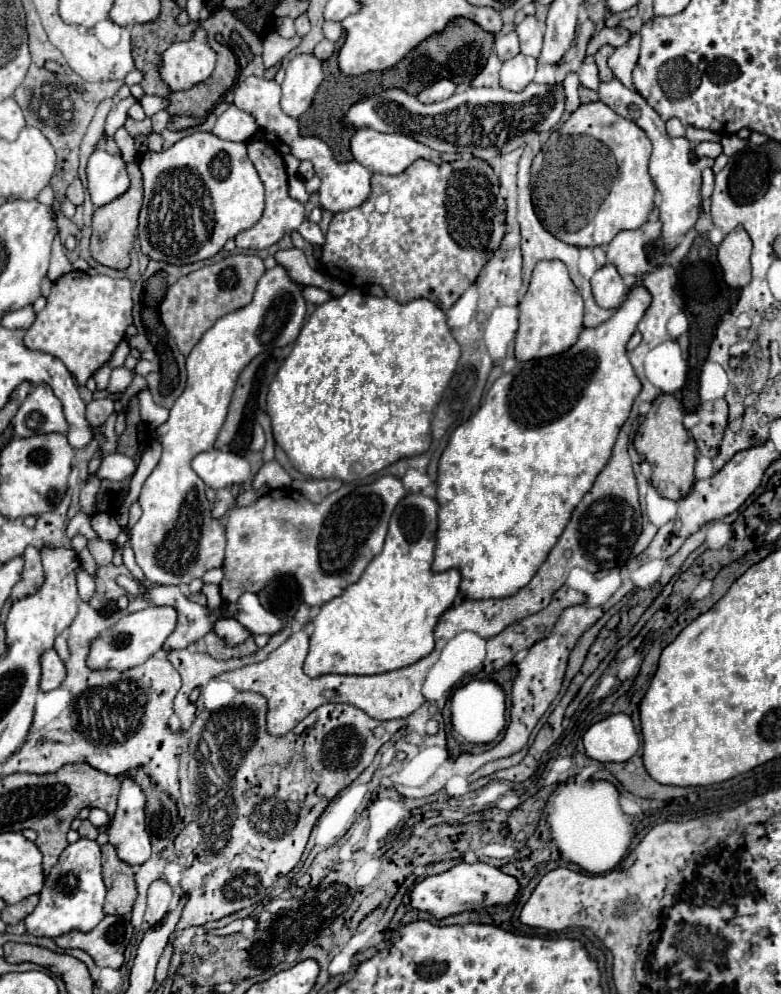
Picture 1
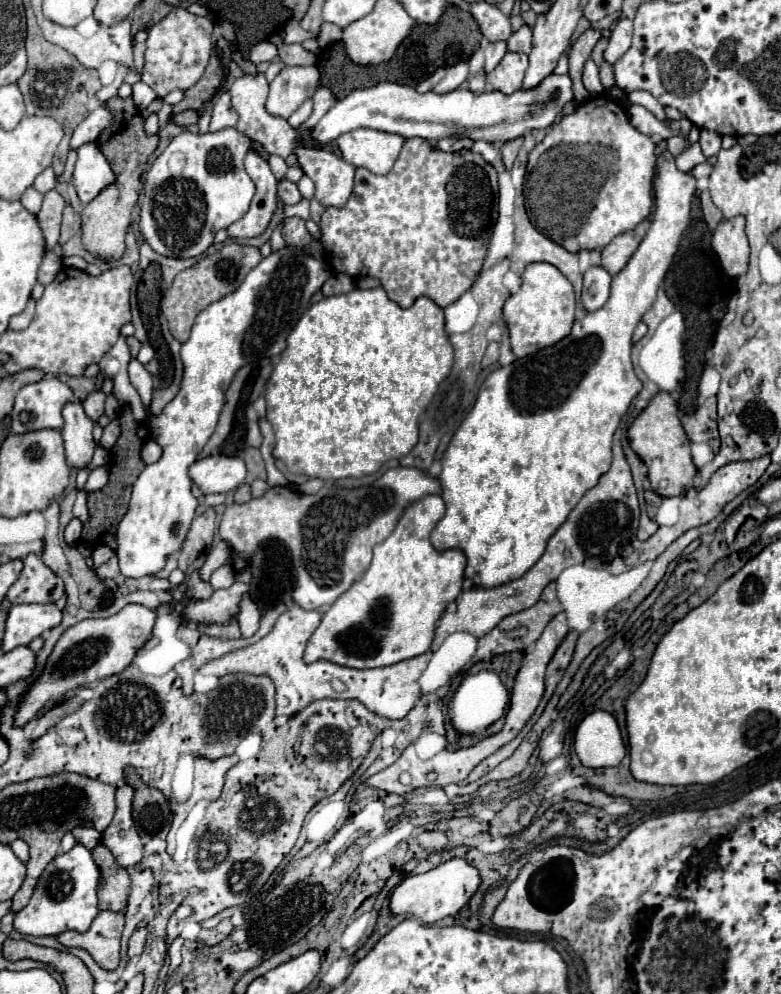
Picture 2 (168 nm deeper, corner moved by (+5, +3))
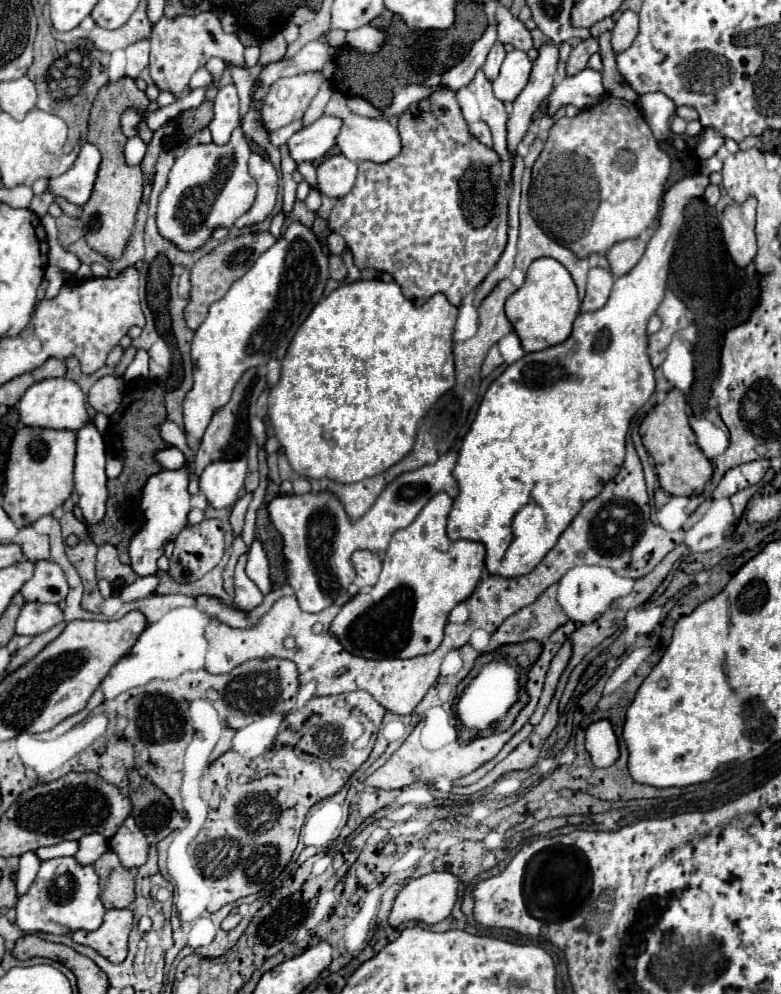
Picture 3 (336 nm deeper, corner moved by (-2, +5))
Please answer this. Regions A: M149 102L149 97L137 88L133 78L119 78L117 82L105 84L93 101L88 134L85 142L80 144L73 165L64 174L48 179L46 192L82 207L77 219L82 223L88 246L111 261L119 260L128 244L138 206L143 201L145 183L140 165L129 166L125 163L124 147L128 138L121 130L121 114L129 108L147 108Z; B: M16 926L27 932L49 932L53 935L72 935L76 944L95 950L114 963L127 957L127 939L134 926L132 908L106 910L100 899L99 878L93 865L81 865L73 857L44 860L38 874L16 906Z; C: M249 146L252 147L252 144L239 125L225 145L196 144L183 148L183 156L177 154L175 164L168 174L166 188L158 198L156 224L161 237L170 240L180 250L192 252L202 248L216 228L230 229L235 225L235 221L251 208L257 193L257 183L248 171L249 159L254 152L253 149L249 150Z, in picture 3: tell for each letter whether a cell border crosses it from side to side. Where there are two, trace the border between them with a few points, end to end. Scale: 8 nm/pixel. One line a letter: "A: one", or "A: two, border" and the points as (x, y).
A: two, border (85, 142), (89, 141), (98, 150), (100, 163), (91, 193), (82, 207)
B: two, border (106, 910), (102, 922), (96, 929), (77, 929), (71, 934)
C: one

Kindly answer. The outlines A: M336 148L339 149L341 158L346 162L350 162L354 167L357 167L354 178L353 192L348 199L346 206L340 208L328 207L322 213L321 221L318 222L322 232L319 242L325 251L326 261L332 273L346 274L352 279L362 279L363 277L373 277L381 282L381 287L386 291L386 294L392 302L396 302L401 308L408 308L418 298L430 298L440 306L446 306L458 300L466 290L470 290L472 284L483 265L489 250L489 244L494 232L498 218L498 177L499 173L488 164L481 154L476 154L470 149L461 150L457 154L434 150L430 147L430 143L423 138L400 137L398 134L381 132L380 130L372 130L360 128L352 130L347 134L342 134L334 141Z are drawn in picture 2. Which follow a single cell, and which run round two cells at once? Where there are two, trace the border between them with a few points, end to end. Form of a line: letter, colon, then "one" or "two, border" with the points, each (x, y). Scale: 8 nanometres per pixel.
A: two, border (406, 139), (392, 167), (386, 173), (373, 173), (366, 167), (357, 167)

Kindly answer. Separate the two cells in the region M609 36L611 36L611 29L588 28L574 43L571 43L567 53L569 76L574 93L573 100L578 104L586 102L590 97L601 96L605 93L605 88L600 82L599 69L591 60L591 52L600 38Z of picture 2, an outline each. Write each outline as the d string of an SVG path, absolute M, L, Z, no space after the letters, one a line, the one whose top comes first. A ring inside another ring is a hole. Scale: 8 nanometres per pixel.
M588 28L574 43L571 43L571 48L569 49L569 53L567 53L569 76L574 93L573 100L578 104L586 102L591 97L590 92L584 88L583 84L583 68L585 63L588 59L591 59L591 52L598 40L609 36L611 36L611 29L595 30L594 28Z
M588 59L583 68L583 84L591 97L601 96L605 93L605 88L600 82L599 69L591 59Z

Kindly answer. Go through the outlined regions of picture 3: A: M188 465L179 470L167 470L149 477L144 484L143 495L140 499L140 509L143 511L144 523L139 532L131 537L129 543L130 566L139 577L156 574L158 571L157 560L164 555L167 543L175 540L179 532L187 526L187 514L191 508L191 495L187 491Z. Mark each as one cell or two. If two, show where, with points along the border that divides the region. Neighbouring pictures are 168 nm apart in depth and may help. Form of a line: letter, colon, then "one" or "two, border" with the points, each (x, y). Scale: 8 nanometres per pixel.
A: one

